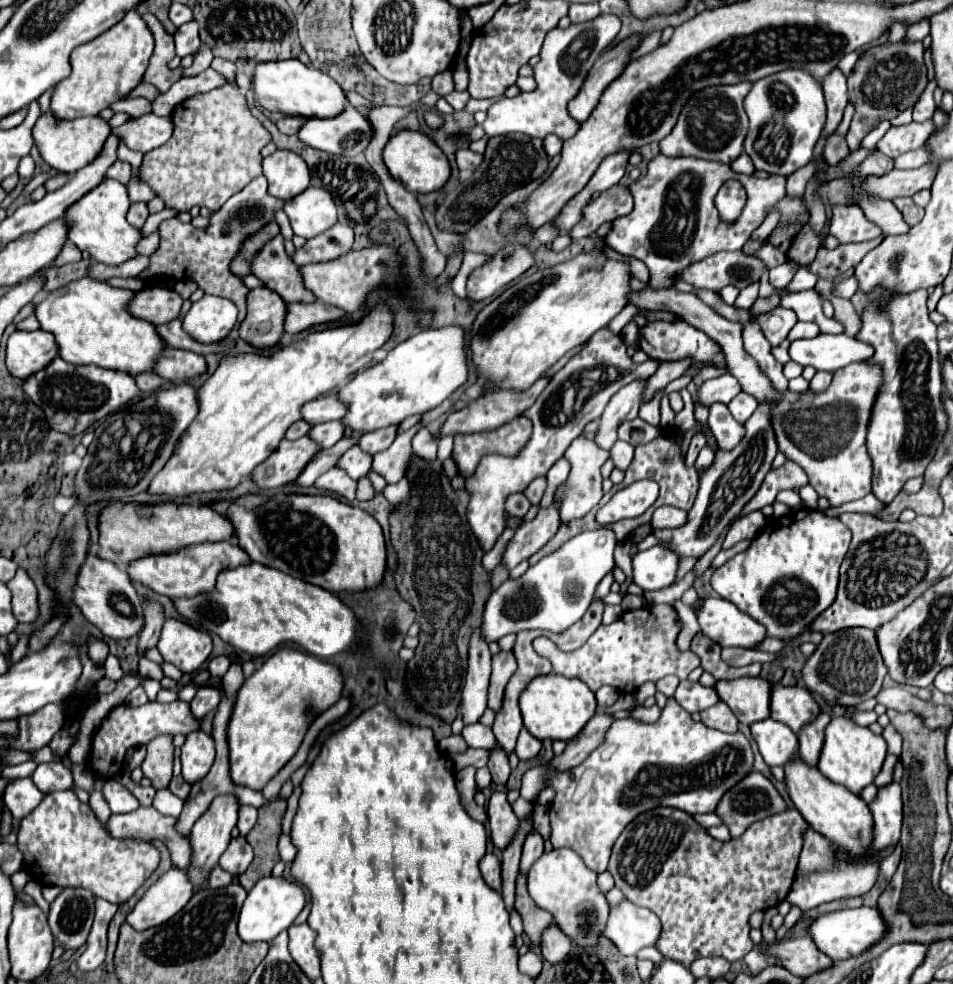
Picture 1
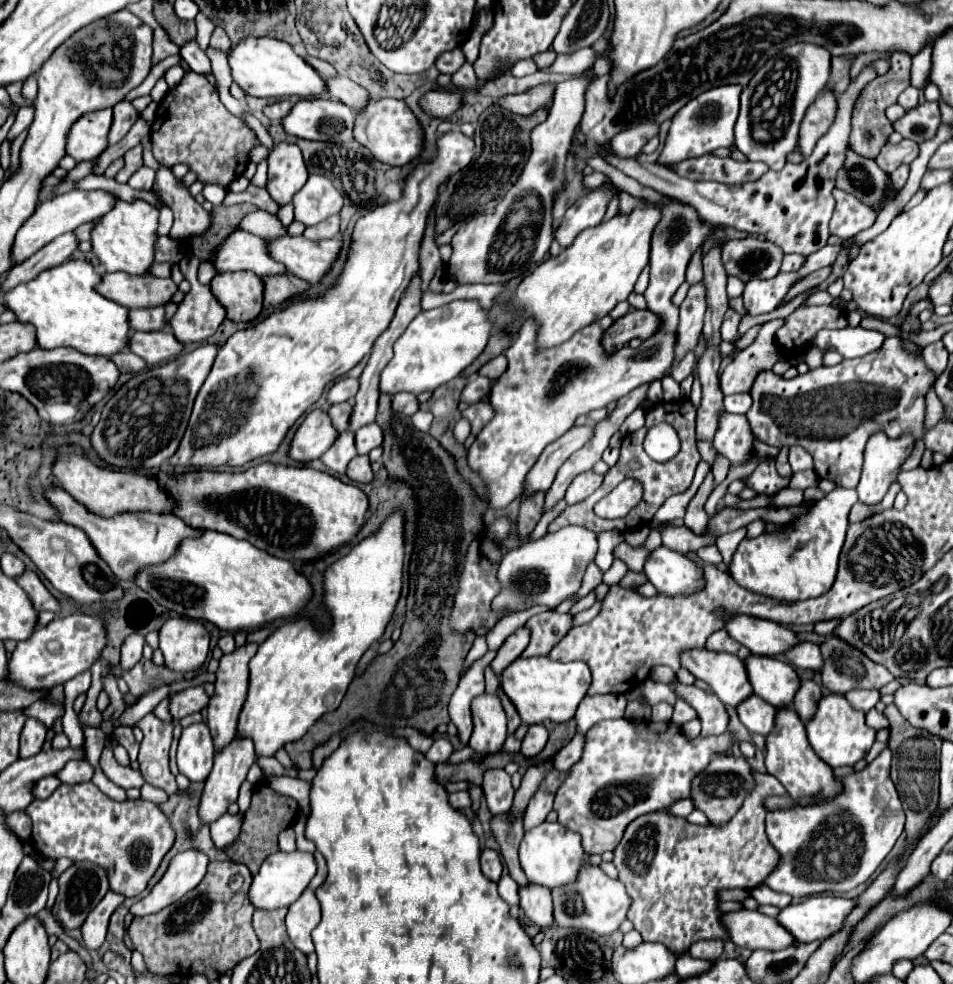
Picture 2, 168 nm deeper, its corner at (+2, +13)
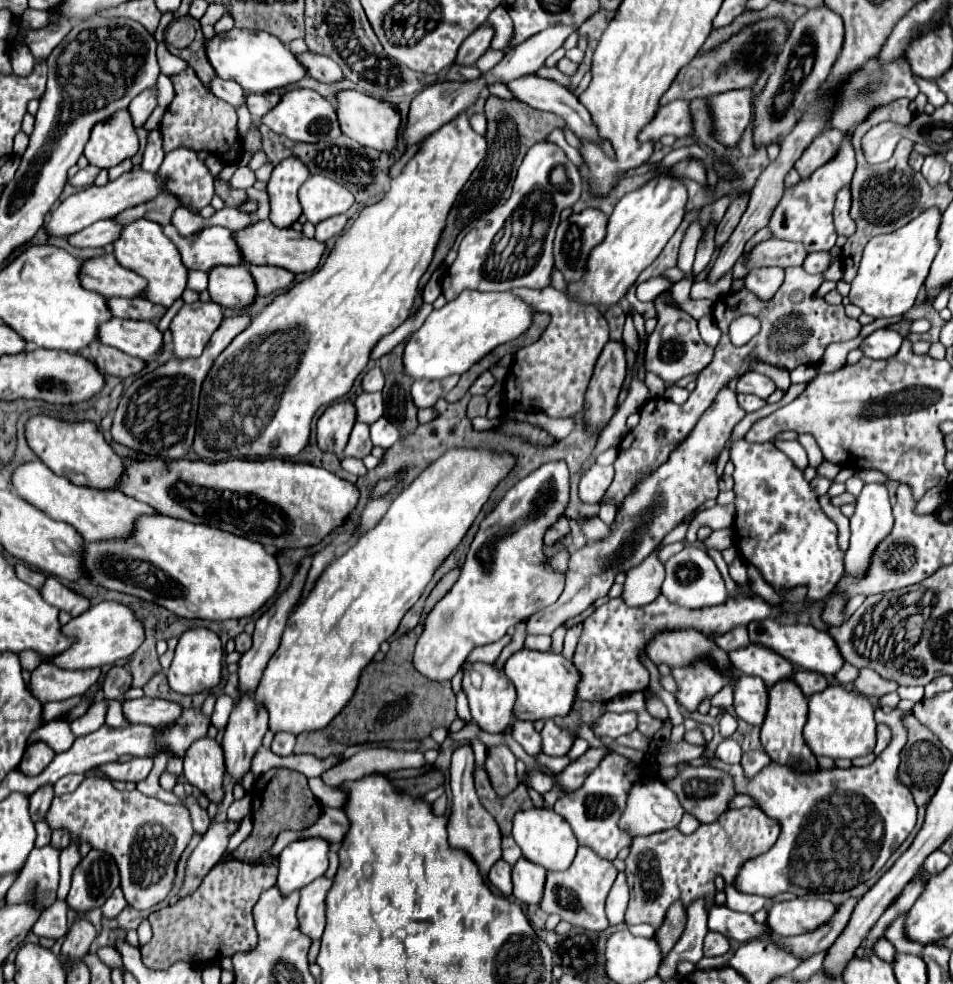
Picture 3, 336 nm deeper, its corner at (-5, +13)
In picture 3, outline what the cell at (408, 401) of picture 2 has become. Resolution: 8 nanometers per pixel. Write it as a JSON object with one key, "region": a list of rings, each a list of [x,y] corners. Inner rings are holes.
{"region":[[[415,381],[411,387],[411,397],[417,409],[433,407],[439,397],[443,397],[439,381]]]}

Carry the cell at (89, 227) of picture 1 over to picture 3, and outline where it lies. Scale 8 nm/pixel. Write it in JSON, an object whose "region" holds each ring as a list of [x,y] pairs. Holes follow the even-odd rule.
{"region":[[[137,219],[131,225],[123,227],[119,239],[113,241],[113,255],[119,261],[119,265],[123,265],[147,279],[147,297],[145,299],[169,307],[177,297],[181,297],[181,293],[187,285],[187,269],[181,263],[177,247],[163,235],[163,227],[157,225],[155,221]]]}

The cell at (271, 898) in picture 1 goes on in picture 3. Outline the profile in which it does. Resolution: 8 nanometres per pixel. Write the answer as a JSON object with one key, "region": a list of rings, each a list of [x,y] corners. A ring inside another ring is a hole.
{"region":[[[307,837],[289,843],[279,855],[277,889],[283,897],[301,891],[327,871],[329,845],[321,837]]]}

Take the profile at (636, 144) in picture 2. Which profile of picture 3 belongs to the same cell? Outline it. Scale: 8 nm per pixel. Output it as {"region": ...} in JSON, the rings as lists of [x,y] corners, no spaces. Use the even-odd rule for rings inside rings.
{"region":[[[673,101],[659,109],[655,117],[639,131],[639,141],[659,141],[663,135],[683,137],[691,133],[691,115],[687,101]]]}

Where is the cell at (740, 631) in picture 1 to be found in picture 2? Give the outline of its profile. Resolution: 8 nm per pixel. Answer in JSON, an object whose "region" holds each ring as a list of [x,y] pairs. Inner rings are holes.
{"region":[[[732,615],[724,627],[732,639],[742,643],[754,655],[784,655],[802,641],[786,625],[748,615]]]}

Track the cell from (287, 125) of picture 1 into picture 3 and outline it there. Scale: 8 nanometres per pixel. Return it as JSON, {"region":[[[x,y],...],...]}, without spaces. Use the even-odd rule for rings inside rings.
{"region":[[[279,93],[249,95],[249,99],[247,99],[247,107],[249,107],[253,119],[261,119],[261,117],[267,115],[279,101],[281,101],[281,95],[279,95]]]}

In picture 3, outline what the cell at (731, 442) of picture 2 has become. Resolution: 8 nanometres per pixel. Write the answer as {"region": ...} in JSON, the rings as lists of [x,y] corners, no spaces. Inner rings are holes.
{"region":[[[743,437],[731,443],[731,461],[735,463],[735,547],[745,563],[753,563],[775,591],[795,585],[807,585],[811,601],[821,601],[843,577],[843,551],[837,547],[837,527],[819,507],[817,495],[811,491],[803,473],[781,453],[775,443],[749,443]]]}

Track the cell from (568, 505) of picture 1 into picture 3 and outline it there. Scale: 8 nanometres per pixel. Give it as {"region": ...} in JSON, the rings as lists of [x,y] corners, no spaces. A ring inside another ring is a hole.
{"region":[[[593,465],[579,481],[579,499],[583,503],[599,503],[613,481],[613,467]]]}

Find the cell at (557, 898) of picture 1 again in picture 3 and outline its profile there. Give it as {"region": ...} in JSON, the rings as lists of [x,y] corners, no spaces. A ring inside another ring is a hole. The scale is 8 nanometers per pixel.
{"region":[[[533,807],[529,811],[517,813],[513,821],[513,839],[521,847],[523,857],[535,865],[545,867],[545,871],[565,871],[571,865],[575,851],[579,847],[569,823],[547,807],[545,809]]]}

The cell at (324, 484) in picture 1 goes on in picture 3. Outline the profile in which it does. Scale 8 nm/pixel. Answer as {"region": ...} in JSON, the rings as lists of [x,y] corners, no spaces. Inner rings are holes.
{"region":[[[355,423],[351,437],[349,437],[349,443],[343,449],[343,453],[339,455],[339,459],[345,459],[345,457],[363,459],[365,455],[371,453],[371,449],[373,449],[373,445],[371,445],[371,439],[369,439],[369,425]]]}

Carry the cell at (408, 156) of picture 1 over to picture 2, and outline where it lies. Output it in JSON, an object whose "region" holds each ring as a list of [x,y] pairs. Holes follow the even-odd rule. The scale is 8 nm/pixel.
{"region":[[[378,99],[370,101],[360,113],[356,113],[354,139],[372,151],[372,155],[388,165],[402,167],[414,159],[422,149],[422,127],[418,125],[414,113],[404,101],[398,99]]]}

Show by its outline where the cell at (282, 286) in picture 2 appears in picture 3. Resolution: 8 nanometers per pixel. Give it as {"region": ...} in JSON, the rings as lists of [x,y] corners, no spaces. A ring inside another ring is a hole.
{"region":[[[251,265],[249,267],[255,283],[257,283],[257,293],[261,297],[267,297],[271,293],[277,293],[277,291],[285,291],[287,287],[293,285],[295,281],[295,275],[287,269],[281,269],[281,267],[257,267],[257,265]]]}

